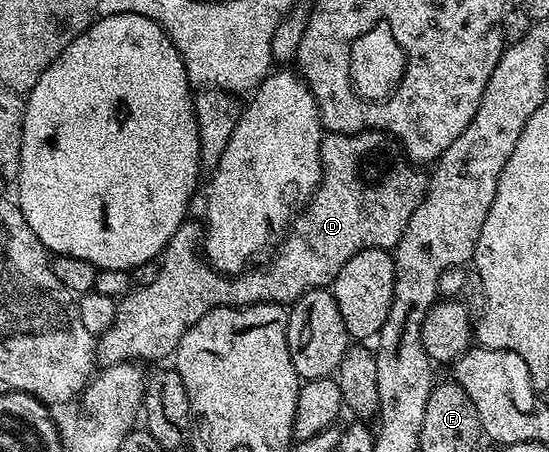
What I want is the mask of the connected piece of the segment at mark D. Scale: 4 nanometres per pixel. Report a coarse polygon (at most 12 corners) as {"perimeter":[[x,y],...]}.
{"perimeter":[[326,132],[322,181],[263,268],[210,267],[187,218],[117,305],[107,365],[173,357],[214,308],[289,306],[397,248],[427,173]]}

